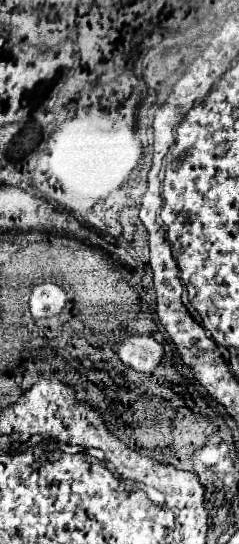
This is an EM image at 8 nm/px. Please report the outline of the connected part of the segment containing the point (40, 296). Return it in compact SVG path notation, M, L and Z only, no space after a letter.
M38 284L30 294L32 318L50 318L62 312L68 296L56 284Z

